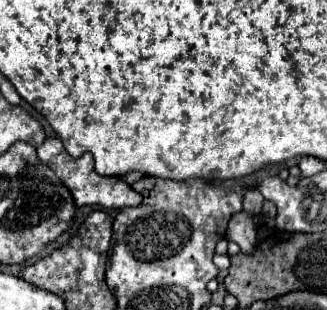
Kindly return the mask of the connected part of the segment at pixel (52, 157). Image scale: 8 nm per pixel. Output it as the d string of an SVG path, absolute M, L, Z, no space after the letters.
M58 137L46 139L36 151L38 151L38 157L42 159L42 163L48 163L52 167L52 171L58 175L58 179L70 187L72 197L76 199L76 205L100 205L106 209L122 209L122 207L136 207L142 201L142 195L138 191L134 191L122 177L96 175L92 169L94 159L90 153L84 153L82 157L72 159L66 153L66 149Z

